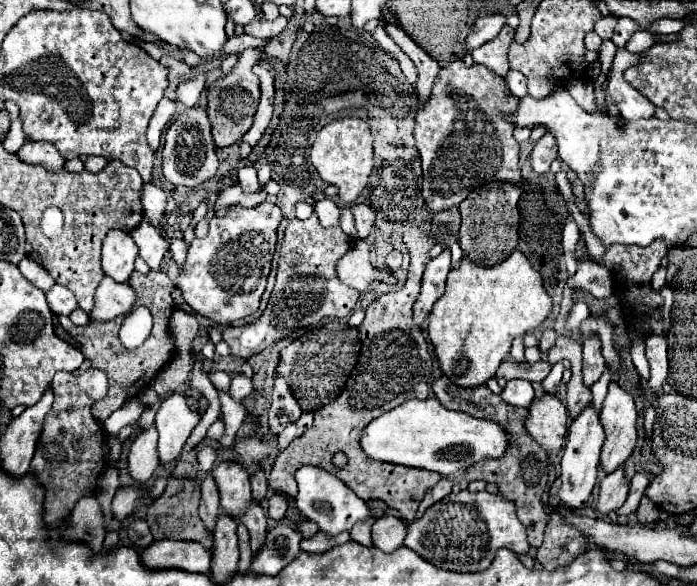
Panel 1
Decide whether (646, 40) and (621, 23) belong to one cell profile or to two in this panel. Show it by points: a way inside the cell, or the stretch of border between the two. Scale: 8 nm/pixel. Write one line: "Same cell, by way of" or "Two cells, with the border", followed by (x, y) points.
Two cells, with the border (625, 47), (626, 42), (628, 42), (628, 40), (636, 32), (644, 31)

